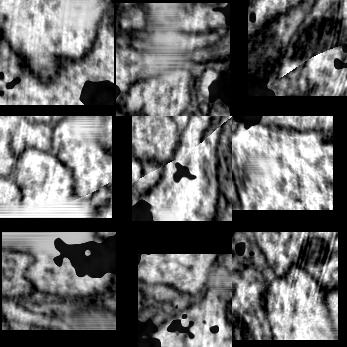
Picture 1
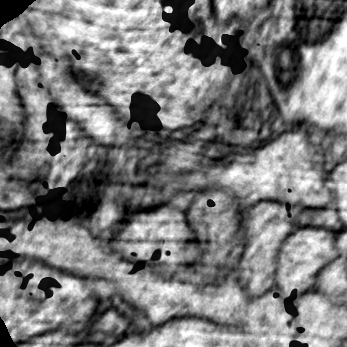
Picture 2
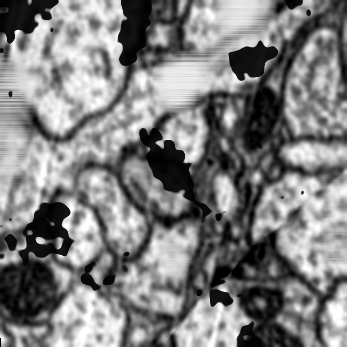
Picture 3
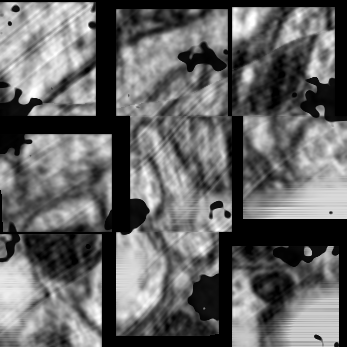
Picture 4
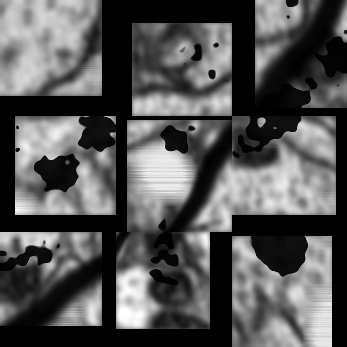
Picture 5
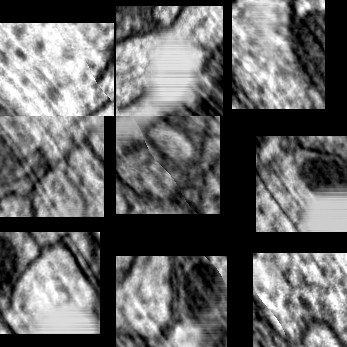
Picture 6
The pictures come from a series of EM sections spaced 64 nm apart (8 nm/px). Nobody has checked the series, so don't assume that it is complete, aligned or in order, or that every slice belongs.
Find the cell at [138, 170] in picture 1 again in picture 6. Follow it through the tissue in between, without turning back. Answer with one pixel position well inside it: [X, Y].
[88, 173]

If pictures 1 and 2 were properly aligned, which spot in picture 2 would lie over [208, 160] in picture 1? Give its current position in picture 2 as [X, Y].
[217, 168]

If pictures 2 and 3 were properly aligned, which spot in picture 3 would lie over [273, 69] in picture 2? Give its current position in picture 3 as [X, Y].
[263, 289]

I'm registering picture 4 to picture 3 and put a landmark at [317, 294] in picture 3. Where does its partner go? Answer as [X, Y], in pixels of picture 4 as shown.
[322, 277]

